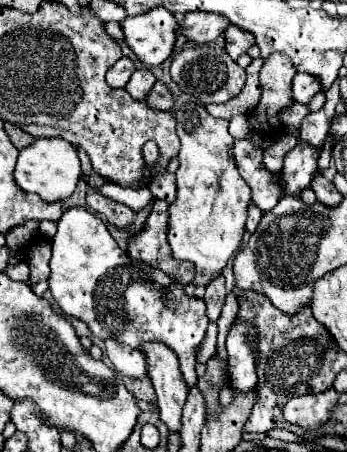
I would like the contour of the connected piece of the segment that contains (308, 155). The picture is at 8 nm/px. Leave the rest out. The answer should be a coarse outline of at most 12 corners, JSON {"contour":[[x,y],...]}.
{"contour":[[298,143],[284,157],[282,195],[310,187],[320,151]]}

